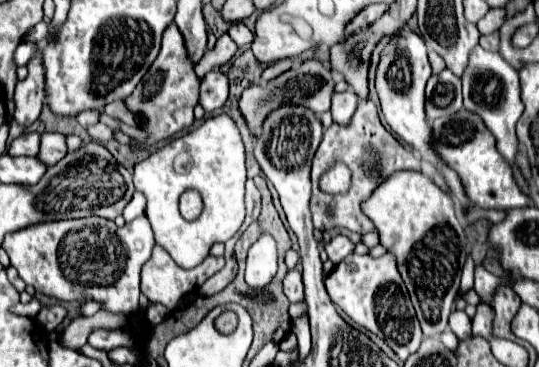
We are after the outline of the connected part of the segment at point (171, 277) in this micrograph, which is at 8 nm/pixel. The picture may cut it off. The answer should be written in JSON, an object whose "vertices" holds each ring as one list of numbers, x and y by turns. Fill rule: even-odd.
{"vertices":[[156,244,154,250,152,250,150,260,142,266,142,284,140,286,142,286,142,292,146,294,146,298,150,302,158,302,158,304,164,304,168,310,174,310,182,302,182,298,196,292,210,276,214,276,218,270,222,270,224,263,223,256,214,257,209,255,202,264,198,264,198,266,194,266,190,270,184,270,170,258,170,254,162,246]]}

